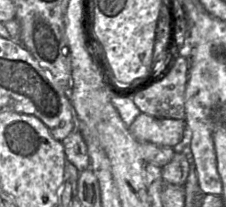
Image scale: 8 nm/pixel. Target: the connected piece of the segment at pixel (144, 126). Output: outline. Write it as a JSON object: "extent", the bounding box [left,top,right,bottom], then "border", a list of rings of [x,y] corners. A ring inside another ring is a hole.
{"extent":[129,113,186,147],"border":[[[141,113],[129,130],[139,142],[175,147],[183,140],[185,127],[186,122],[182,120],[156,118]]]}

